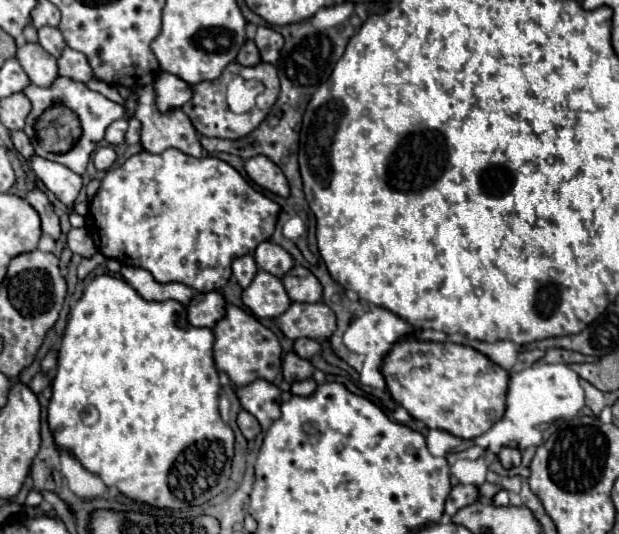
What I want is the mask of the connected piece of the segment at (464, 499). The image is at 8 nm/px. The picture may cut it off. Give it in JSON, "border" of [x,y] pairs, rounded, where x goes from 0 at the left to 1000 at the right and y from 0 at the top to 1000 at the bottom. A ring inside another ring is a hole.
{"border":[[[737,906],[730,910],[730,921],[721,936],[721,951],[717,951],[717,963],[721,966],[733,966],[733,959],[740,959],[743,951],[756,948],[756,944],[766,944],[772,936],[772,918],[769,910],[750,910],[750,906]]]}

